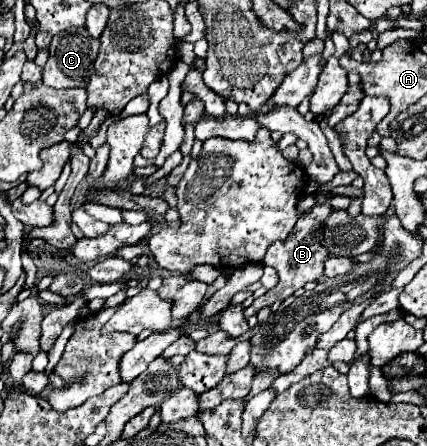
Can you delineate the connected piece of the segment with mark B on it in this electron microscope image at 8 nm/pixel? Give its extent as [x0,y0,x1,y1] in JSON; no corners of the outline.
[244,194,336,318]

